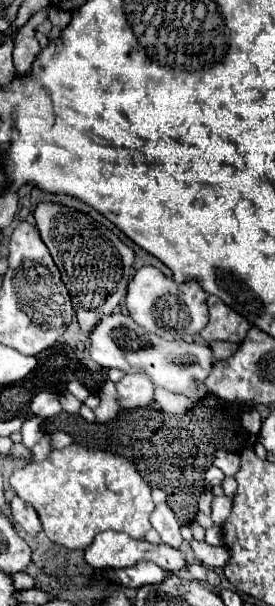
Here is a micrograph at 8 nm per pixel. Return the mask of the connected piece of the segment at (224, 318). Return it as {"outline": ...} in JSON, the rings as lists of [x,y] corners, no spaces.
{"outline":[[[208,296],[208,308],[210,308],[210,322],[200,332],[200,336],[206,342],[214,342],[214,340],[242,342],[246,338],[250,330],[250,322],[244,316],[236,314],[216,296]]]}

